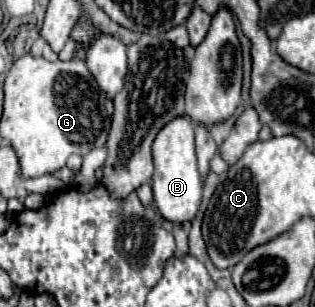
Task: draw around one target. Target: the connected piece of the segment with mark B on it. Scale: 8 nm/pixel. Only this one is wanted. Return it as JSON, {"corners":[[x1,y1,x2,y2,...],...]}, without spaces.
{"corners":[[188,118,172,120,172,124,166,124,154,144,154,176,152,176,152,188,154,188,154,204,158,212,174,224,192,222,200,202,202,202,202,176,196,166,196,154,194,154,194,130,192,122]]}

